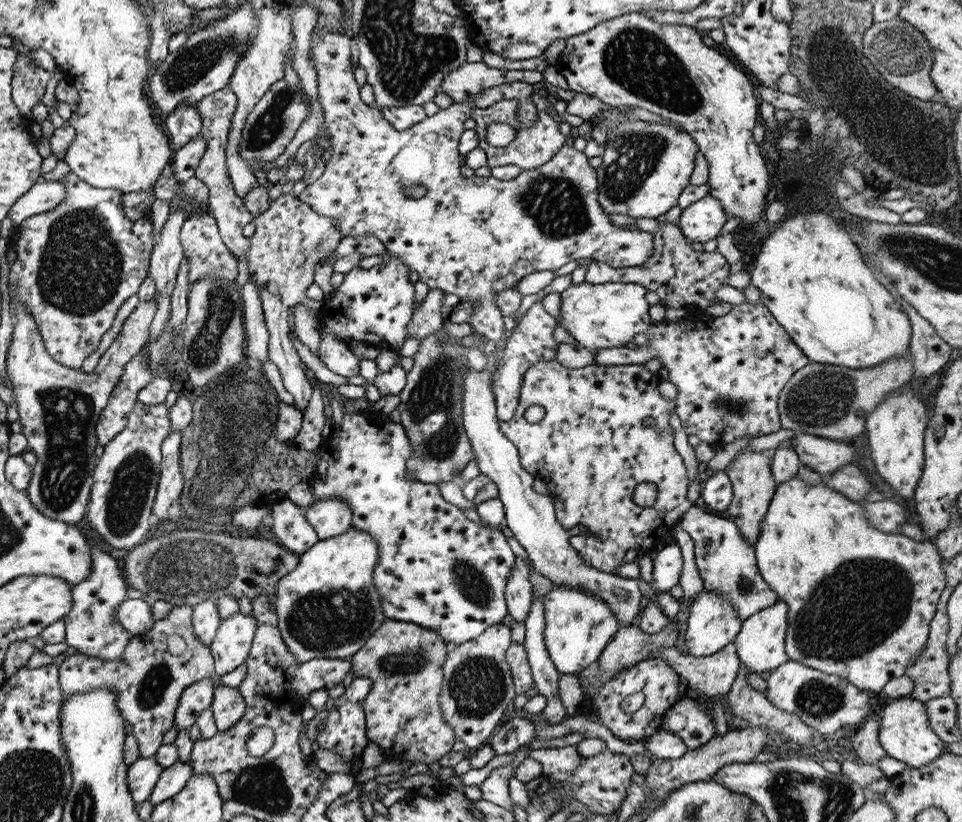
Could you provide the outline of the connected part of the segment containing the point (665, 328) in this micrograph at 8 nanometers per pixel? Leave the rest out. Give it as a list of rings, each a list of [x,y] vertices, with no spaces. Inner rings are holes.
[[[760,302],[731,304],[732,311],[722,317],[713,317],[705,312],[691,312],[678,321],[662,320],[650,323],[646,333],[650,334],[648,345],[638,349],[612,347],[595,353],[594,365],[612,366],[645,364],[657,359],[662,367],[670,370],[668,381],[676,385],[678,397],[675,413],[679,416],[687,436],[696,434],[701,442],[707,442],[717,451],[724,444],[734,442],[741,436],[764,436],[781,428],[778,399],[780,391],[790,377],[810,361],[806,353],[792,340],[772,313]]]

